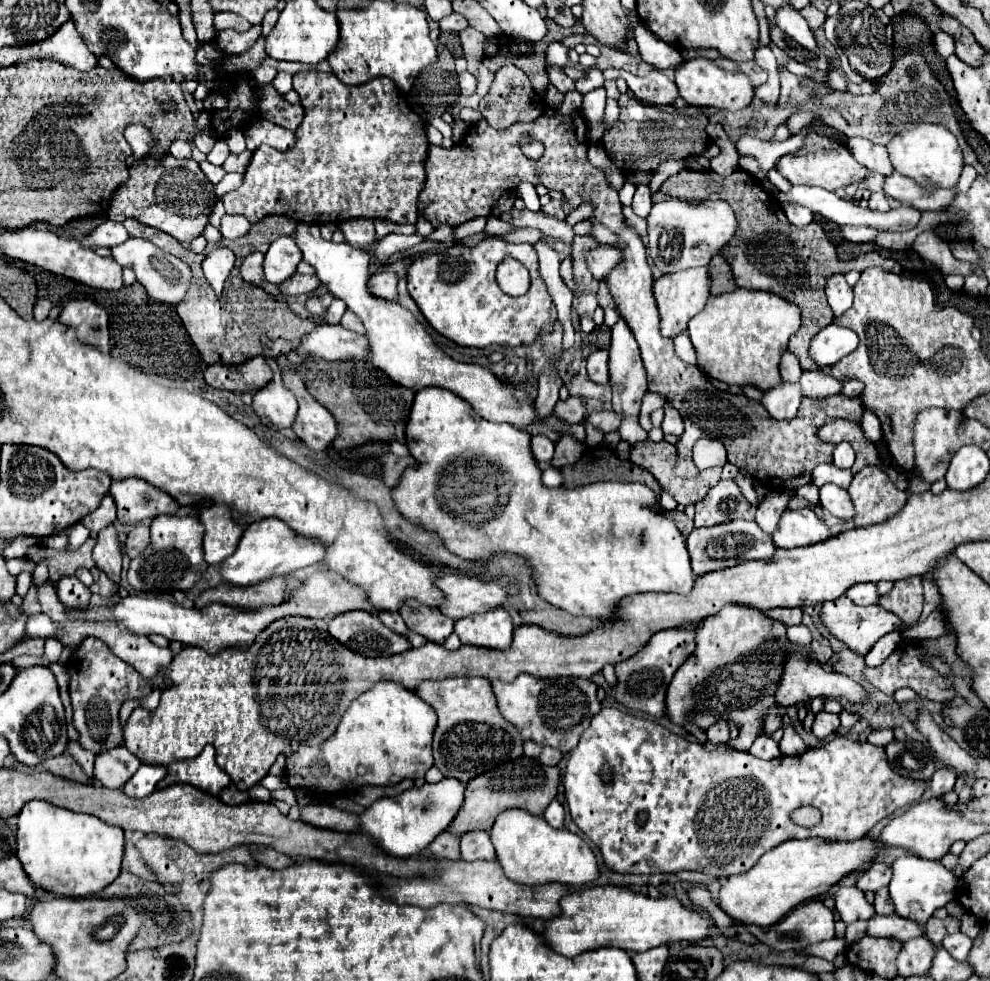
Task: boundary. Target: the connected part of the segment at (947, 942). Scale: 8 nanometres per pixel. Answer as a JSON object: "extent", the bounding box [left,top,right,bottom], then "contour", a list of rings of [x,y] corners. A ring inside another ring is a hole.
{"extent":[942,932,972,962],"contour":[[[956,932],[956,934],[948,934],[948,936],[942,940],[942,946],[948,950],[948,954],[950,954],[954,960],[962,962],[962,960],[966,960],[966,956],[968,956],[968,952],[970,952],[970,948],[972,948],[972,940],[970,940],[968,936],[964,936],[962,932]]]}

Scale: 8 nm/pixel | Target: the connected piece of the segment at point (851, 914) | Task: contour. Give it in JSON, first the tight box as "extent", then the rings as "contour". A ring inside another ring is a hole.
{"extent":[834,886,874,924],"contour":[[[840,886],[834,894],[834,900],[842,922],[846,924],[854,920],[868,920],[870,916],[874,916],[874,906],[866,902],[864,892],[856,886]]]}

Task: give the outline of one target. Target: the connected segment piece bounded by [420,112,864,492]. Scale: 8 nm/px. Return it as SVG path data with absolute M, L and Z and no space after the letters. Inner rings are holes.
M572 112L568 116L540 116L534 124L516 122L506 130L494 130L484 118L478 124L470 126L468 134L460 144L452 148L430 146L428 160L426 160L426 188L420 194L420 202L424 204L424 216L434 228L444 224L460 226L468 220L478 216L490 216L492 204L504 194L514 192L520 182L544 184L548 190L560 190L564 198L570 202L572 208L580 206L582 202L592 202L596 206L592 216L592 230L590 234L600 244L612 244L622 248L622 262L606 276L610 294L618 310L624 314L624 320L632 328L632 334L640 346L642 362L648 376L648 392L662 394L680 414L684 420L684 434L678 442L678 476L696 476L698 468L692 462L692 446L698 438L712 438L720 440L728 452L728 462L738 466L740 470L748 472L756 478L762 486L772 488L776 492L796 490L802 484L810 482L812 470L816 464L832 462L832 444L818 440L818 428L826 424L826 420L846 418L852 422L860 422L862 418L862 404L858 398L846 398L842 394L830 396L824 400L820 408L818 400L804 398L798 414L790 422L774 420L766 408L744 396L744 394L720 394L720 390L712 384L710 376L704 374L698 366L686 364L678 360L674 352L672 338L660 334L660 314L652 292L652 270L646 260L646 250L640 236L626 226L622 216L622 204L618 200L618 192L606 184L600 168L594 168L588 158L588 126L582 112ZM520 136L532 136L544 144L544 156L540 160L530 160L522 154ZM756 420L758 420L758 442L756 442Z

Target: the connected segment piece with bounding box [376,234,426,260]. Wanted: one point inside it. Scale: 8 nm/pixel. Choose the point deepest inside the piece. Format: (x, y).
(389, 245)

